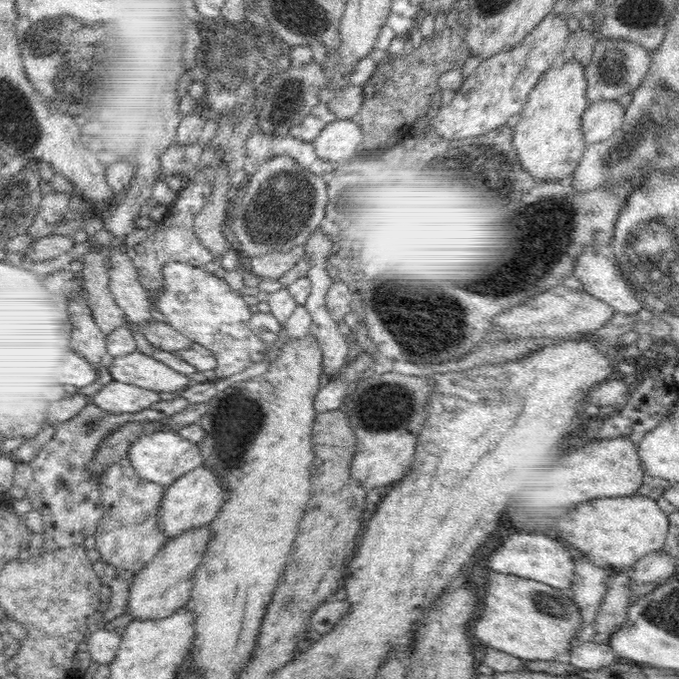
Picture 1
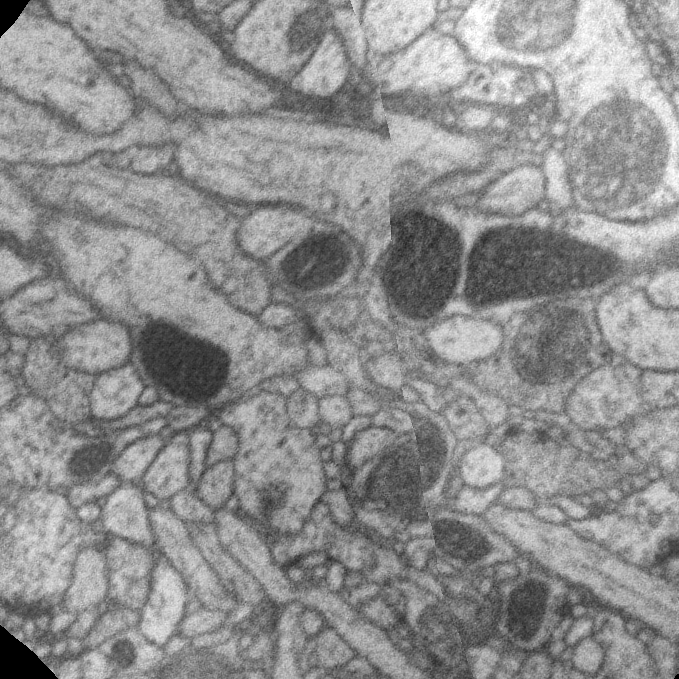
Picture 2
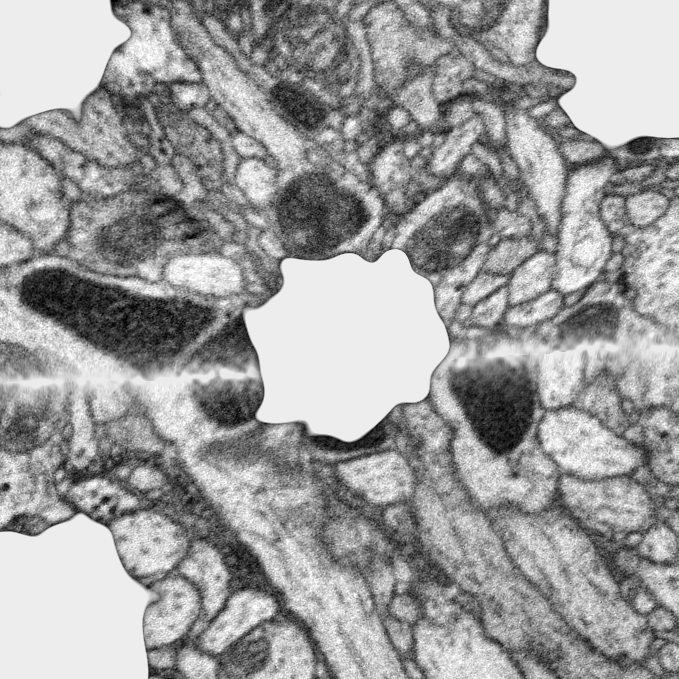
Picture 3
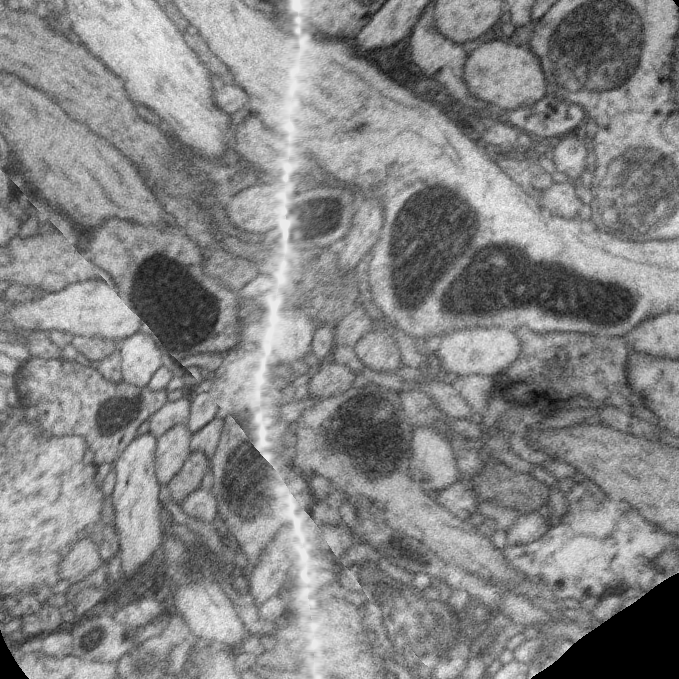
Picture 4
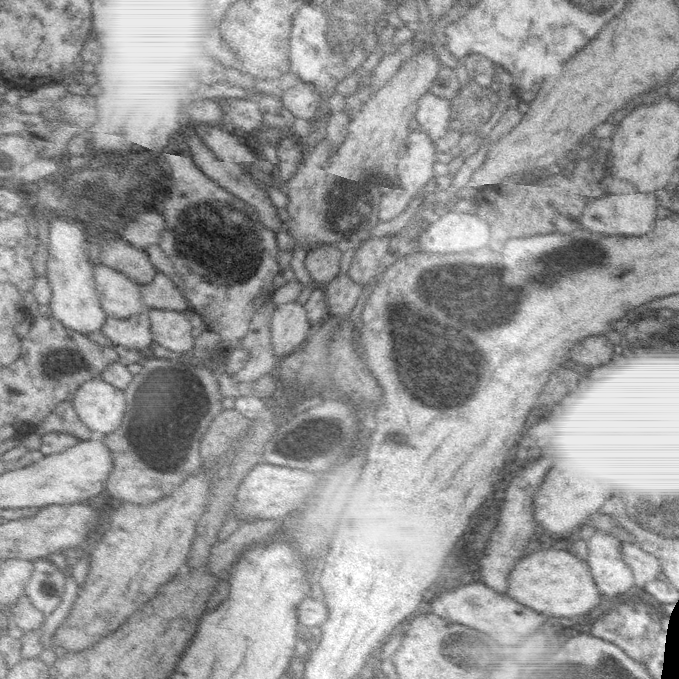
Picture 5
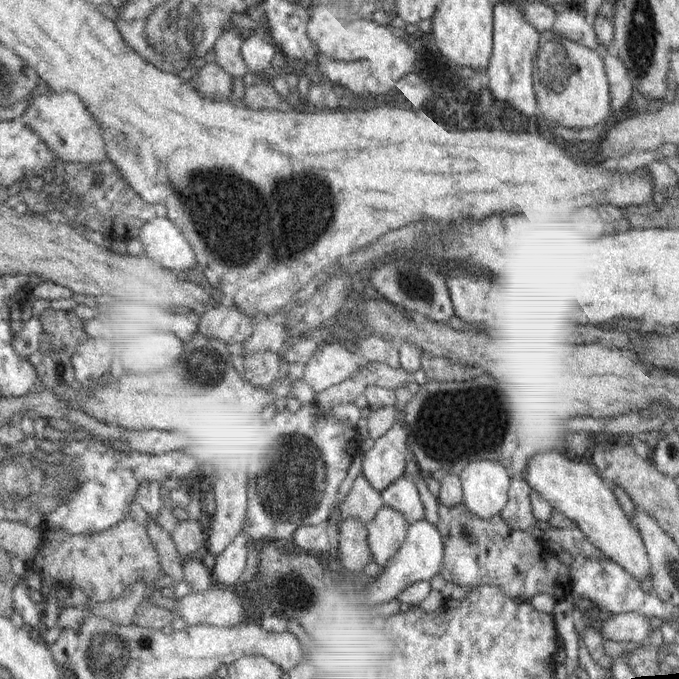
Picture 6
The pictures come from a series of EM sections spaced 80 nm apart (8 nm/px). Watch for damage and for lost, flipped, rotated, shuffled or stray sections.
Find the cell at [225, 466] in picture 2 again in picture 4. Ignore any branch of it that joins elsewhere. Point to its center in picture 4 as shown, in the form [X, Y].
[191, 473]

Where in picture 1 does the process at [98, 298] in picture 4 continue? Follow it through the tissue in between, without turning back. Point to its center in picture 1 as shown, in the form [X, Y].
[196, 498]

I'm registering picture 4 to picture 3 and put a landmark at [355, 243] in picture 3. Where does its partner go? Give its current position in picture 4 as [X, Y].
[313, 413]

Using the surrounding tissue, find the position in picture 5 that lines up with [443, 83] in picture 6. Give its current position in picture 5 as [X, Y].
[517, 539]

